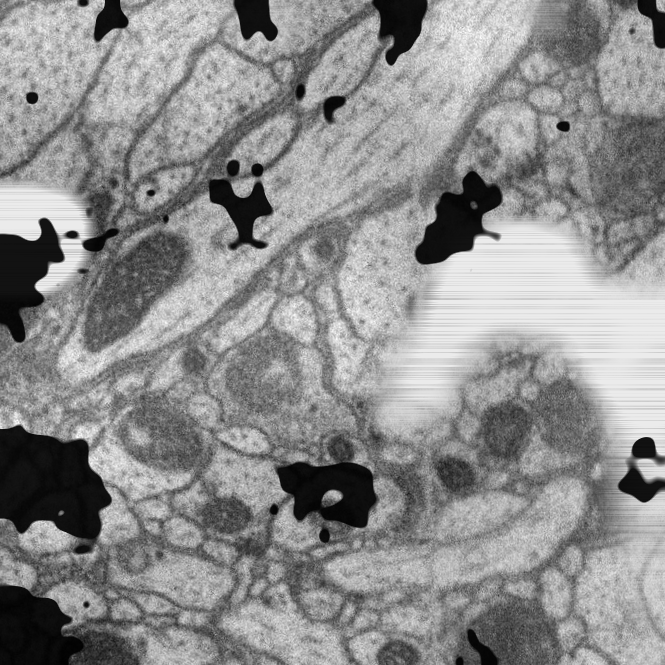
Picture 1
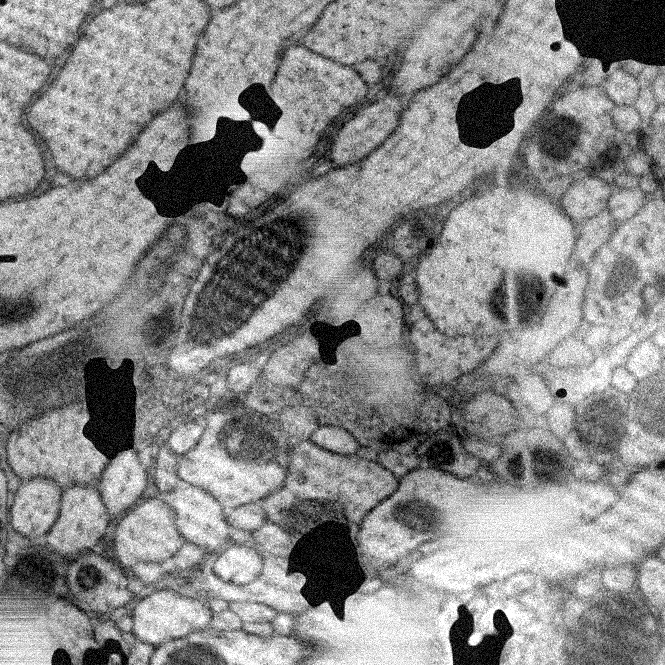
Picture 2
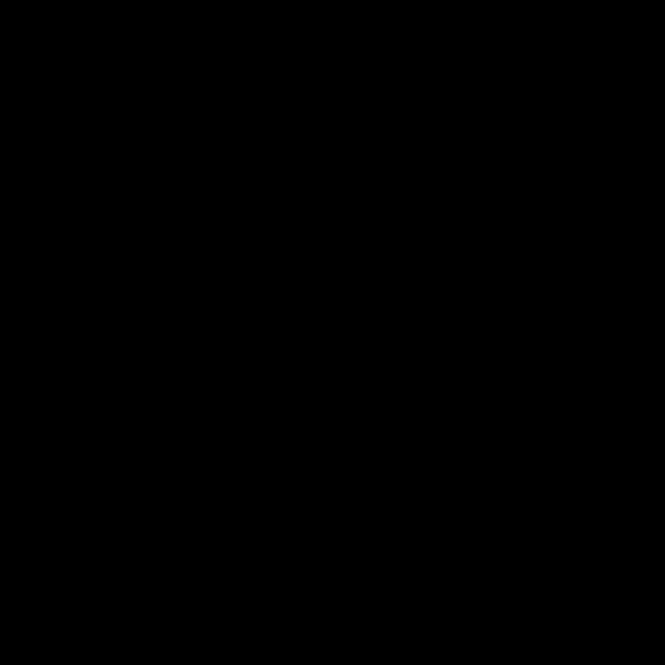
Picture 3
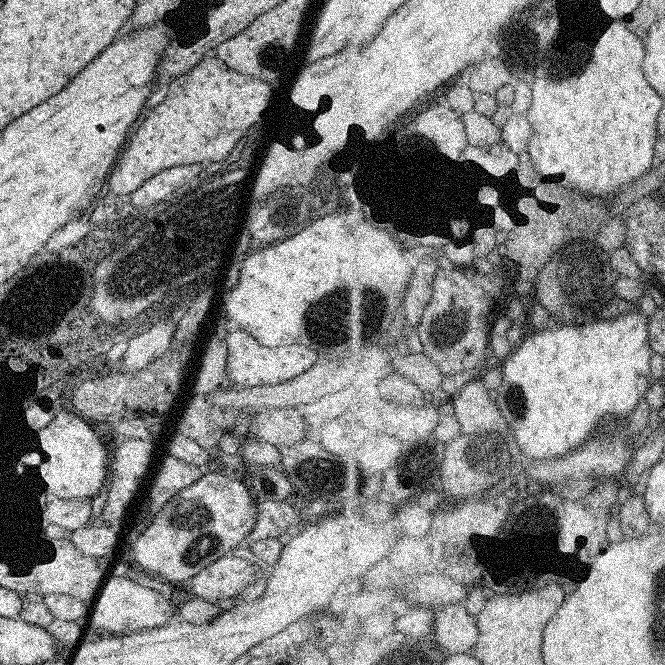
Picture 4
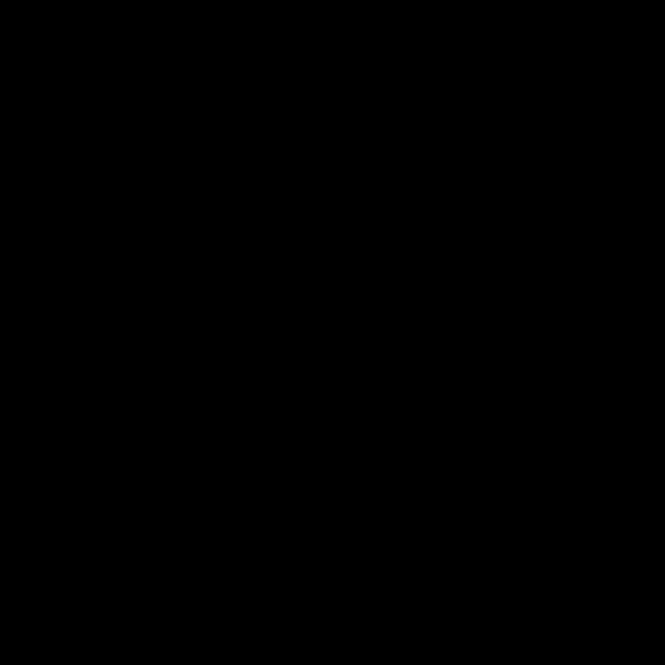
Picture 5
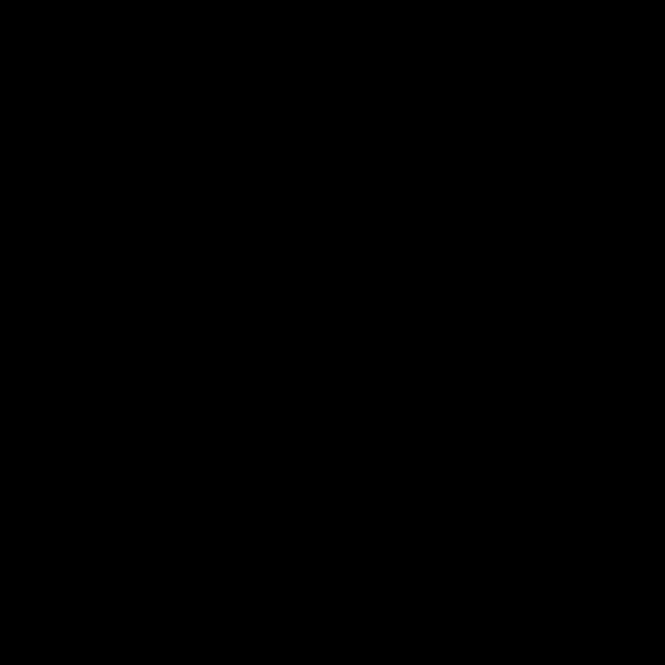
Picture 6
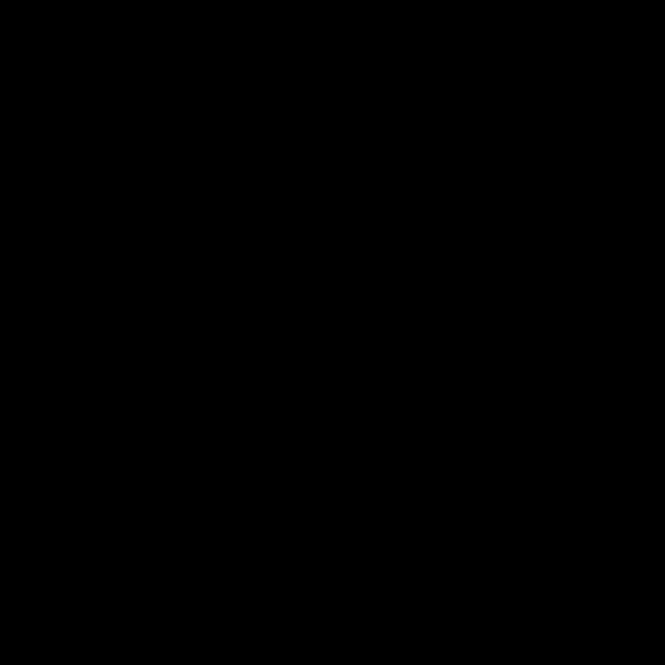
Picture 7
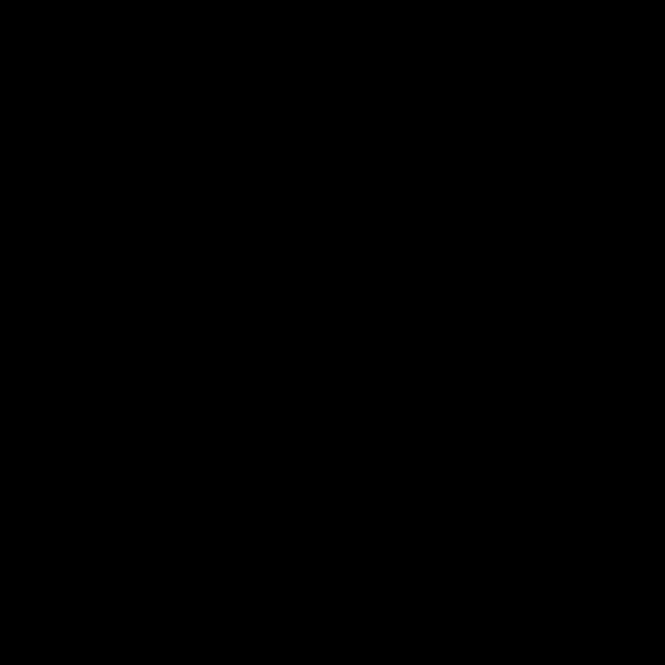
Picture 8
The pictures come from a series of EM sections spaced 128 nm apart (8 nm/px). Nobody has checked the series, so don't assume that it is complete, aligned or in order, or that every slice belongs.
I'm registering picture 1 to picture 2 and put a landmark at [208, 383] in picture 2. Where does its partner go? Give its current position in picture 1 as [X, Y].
[112, 372]

